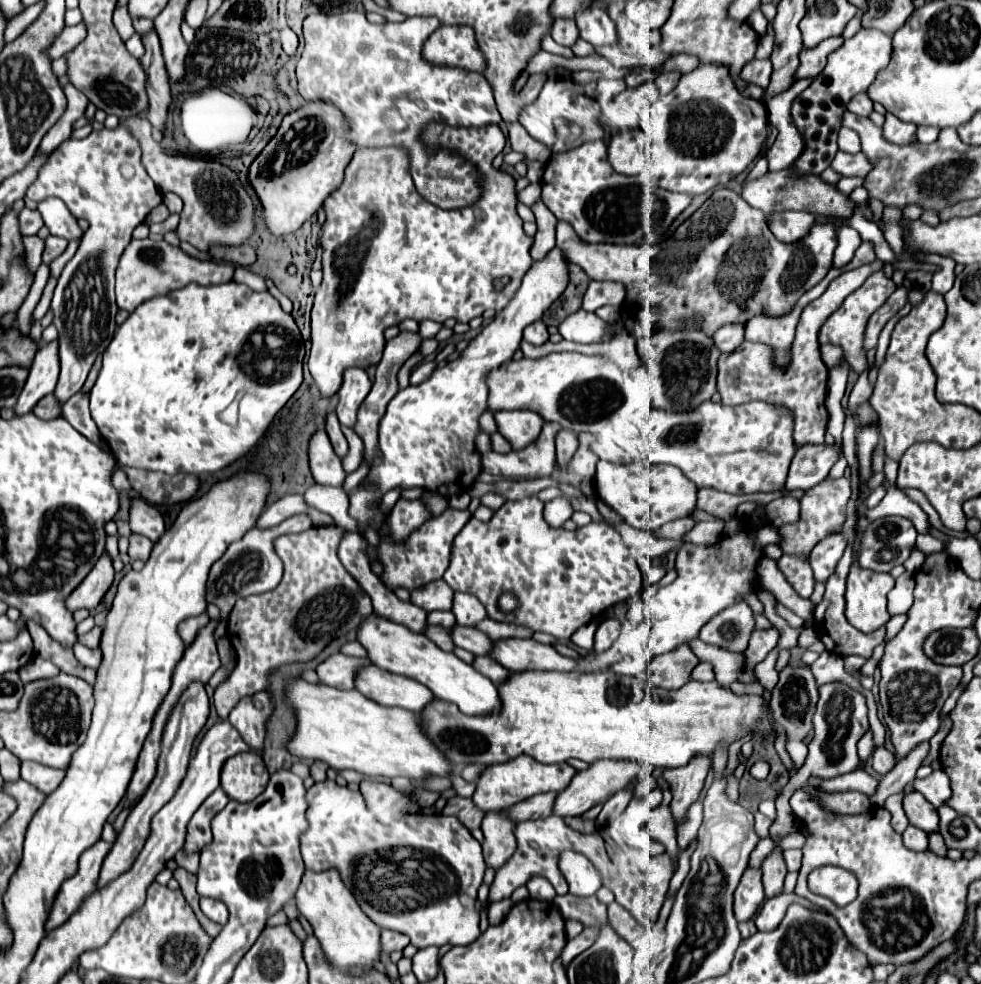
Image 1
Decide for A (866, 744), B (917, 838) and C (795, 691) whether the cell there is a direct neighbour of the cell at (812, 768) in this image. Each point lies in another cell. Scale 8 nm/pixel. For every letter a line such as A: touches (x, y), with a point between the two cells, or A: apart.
A: touches (857, 748)
B: apart
C: touches (814, 712)

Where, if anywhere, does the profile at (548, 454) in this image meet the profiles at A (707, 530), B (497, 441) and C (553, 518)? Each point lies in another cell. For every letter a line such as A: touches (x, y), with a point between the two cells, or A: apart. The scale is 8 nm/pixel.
A: apart
B: touches (500, 452)
C: apart

